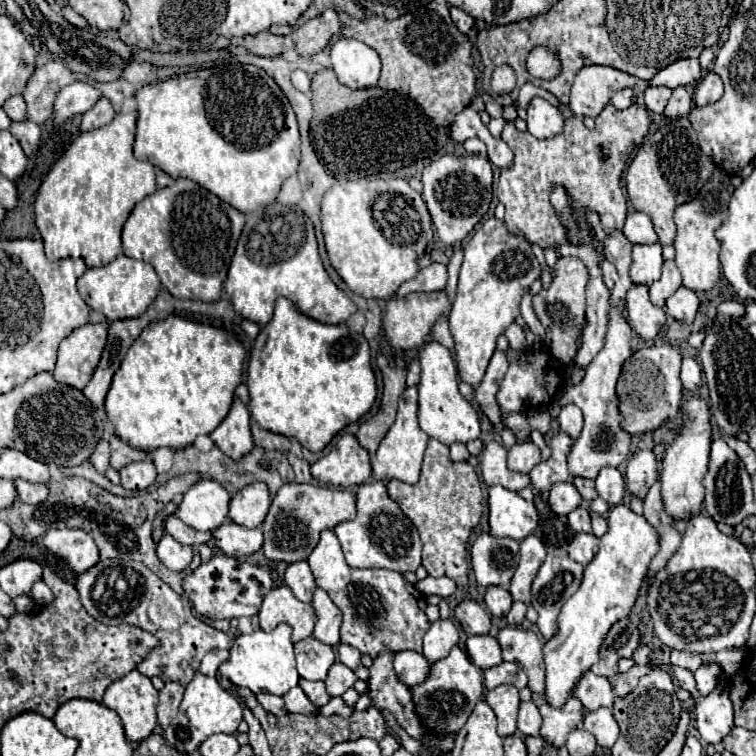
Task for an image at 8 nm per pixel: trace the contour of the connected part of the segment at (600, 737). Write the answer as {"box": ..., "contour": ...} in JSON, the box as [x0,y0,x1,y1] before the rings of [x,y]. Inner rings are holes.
{"box":[583,707,619,749],"contour":[[[607,707],[587,713],[583,719],[583,729],[593,733],[597,739],[597,745],[601,745],[603,749],[611,749],[619,737],[619,725],[613,717],[613,711]]]}

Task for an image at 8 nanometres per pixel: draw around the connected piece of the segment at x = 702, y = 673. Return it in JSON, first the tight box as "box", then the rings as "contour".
{"box":[695,661,723,695],"contour":[[[711,661],[707,665],[701,665],[697,671],[695,671],[695,681],[697,681],[697,689],[699,693],[707,695],[715,689],[719,677],[723,673],[723,667],[717,663],[717,661]]]}

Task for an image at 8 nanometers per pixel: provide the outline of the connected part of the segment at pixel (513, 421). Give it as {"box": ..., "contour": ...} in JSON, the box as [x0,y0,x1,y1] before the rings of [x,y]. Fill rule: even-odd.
{"box":[503,413,531,441],"contour":[[[521,413],[508,415],[503,425],[513,429],[517,433],[517,441],[530,441],[531,427],[527,421],[527,417]]]}

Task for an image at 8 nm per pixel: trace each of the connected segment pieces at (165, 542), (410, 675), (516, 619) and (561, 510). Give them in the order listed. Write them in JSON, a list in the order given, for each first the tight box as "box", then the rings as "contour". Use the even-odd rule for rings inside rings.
[{"box":[157,533,193,571],"contour":[[[165,533],[163,539],[157,543],[157,557],[167,569],[183,571],[193,559],[193,549],[189,545],[181,545],[169,533]]]},{"box":[393,651,431,687],"contour":[[[415,651],[397,653],[395,661],[393,661],[393,667],[395,667],[397,677],[409,687],[425,681],[425,677],[429,675],[429,669],[431,669],[429,661],[421,653],[415,653]]]},{"box":[507,601,527,627],"contour":[[[513,601],[513,607],[511,607],[509,615],[507,615],[509,625],[511,625],[511,627],[521,625],[521,621],[525,619],[525,611],[527,611],[527,605],[525,605],[525,603],[521,603],[521,601]]]},{"box":[549,481,581,515],"contour":[[[571,481],[557,483],[549,491],[549,505],[557,515],[569,515],[573,509],[581,505],[581,495],[577,493],[575,485]]]}]

